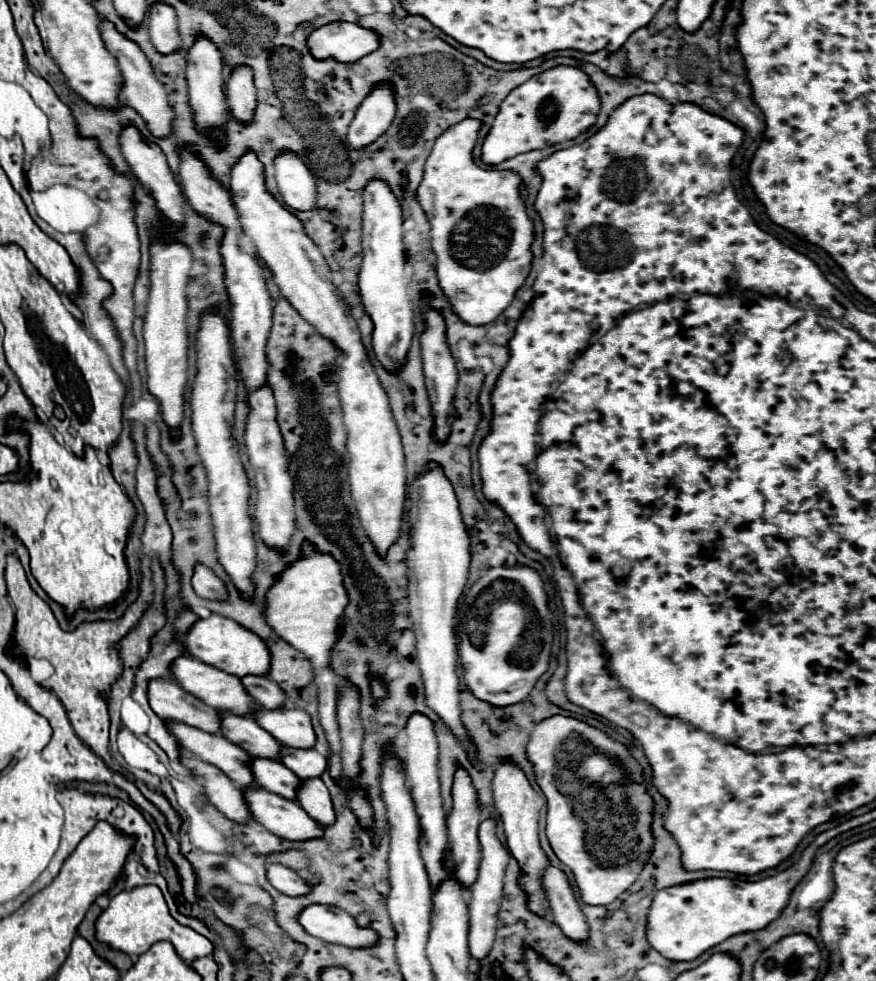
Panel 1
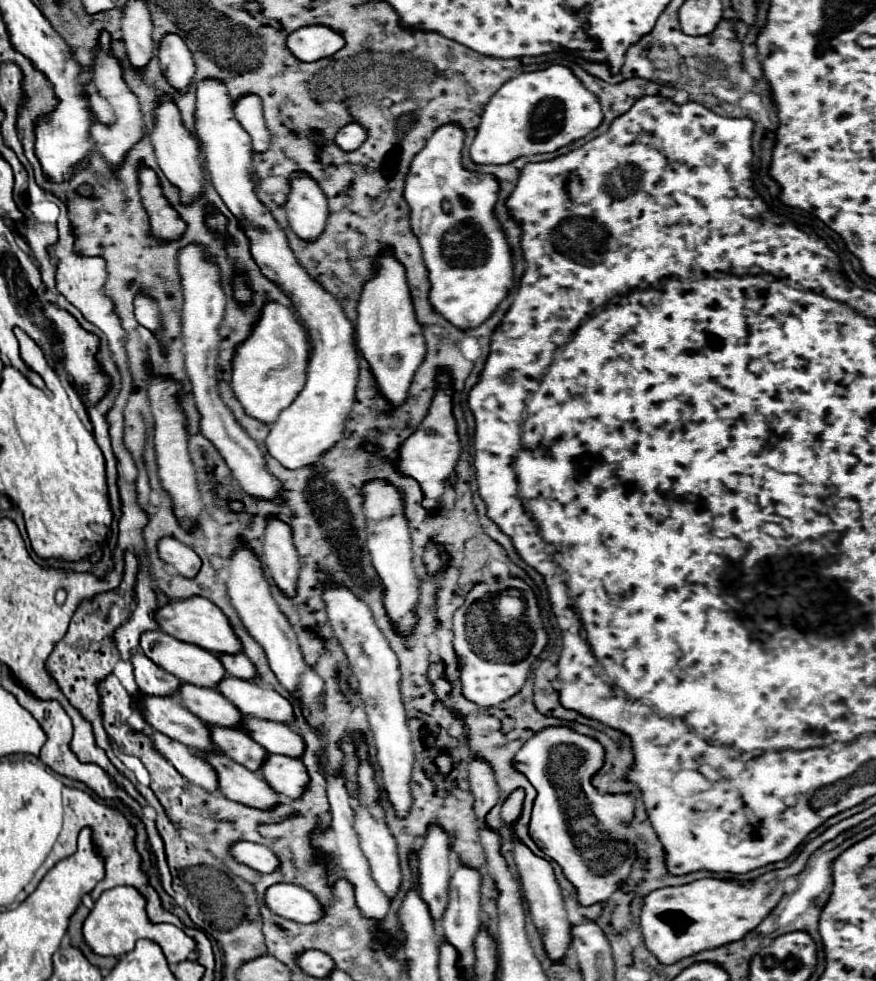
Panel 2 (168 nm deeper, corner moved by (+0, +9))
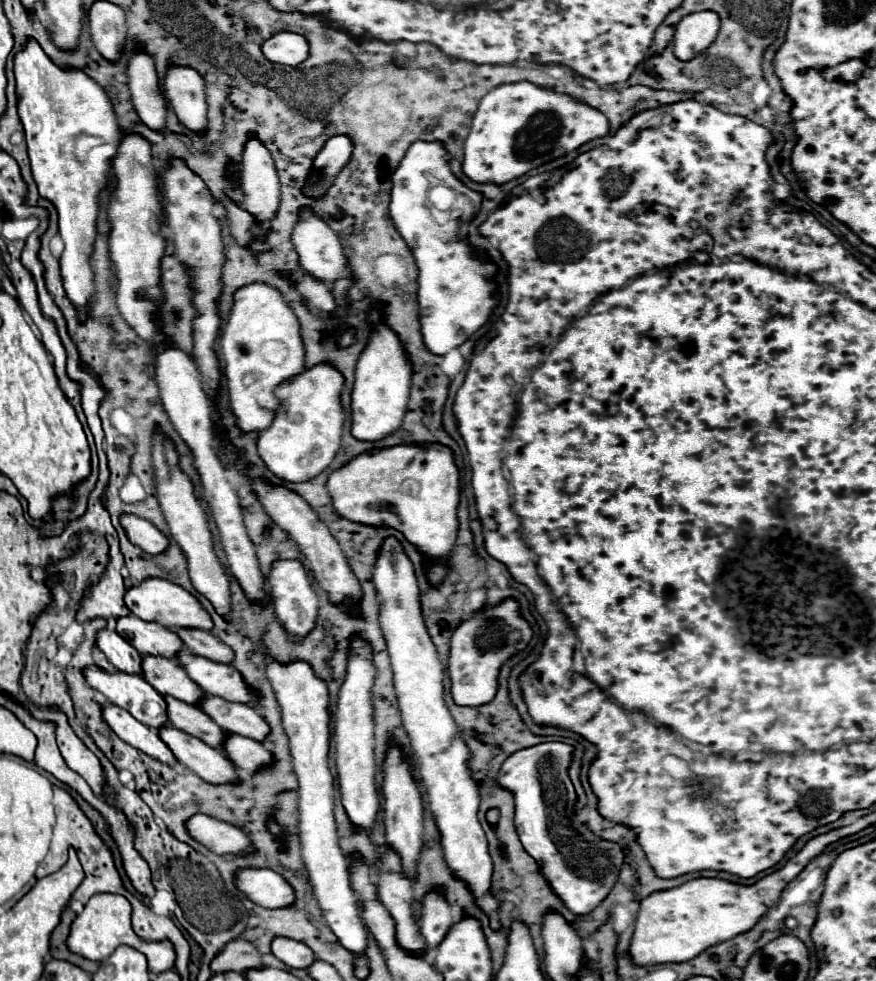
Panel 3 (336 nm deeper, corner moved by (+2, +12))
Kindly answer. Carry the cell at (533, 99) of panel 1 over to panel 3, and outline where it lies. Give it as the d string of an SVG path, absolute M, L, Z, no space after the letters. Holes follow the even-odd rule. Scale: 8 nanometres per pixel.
M530 82L502 84L488 92L474 118L464 142L464 174L478 184L506 184L526 172L570 154L582 144L604 138L610 132L608 118L588 104L576 102L552 88L540 88Z

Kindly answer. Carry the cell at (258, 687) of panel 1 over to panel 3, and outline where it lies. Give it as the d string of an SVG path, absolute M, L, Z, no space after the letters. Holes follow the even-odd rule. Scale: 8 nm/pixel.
M174 628L174 632L182 640L184 648L198 654L198 656L204 656L204 658L210 658L210 660L216 660L216 662L222 662L222 664L226 664L234 658L234 652L226 644L216 640L212 634L208 634L206 630Z

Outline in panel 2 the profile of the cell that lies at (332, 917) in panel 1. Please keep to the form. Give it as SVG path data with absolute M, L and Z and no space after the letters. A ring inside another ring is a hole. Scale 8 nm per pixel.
M278 883L266 891L266 905L280 917L296 923L316 923L322 919L322 905L314 893L298 885Z

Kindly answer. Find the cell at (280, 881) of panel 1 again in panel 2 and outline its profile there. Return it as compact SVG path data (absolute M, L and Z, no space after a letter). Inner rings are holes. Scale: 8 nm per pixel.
M240 841L232 847L230 853L238 863L244 863L260 873L270 873L274 871L274 867L278 867L278 857L268 847L258 845L258 843Z

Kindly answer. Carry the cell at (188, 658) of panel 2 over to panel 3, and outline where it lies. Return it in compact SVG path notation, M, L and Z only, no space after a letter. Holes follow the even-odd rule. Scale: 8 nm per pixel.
M134 614L116 618L116 632L132 644L140 654L154 654L164 658L176 658L176 652L180 652L182 640L166 626L160 626L156 622L146 622L136 618Z

